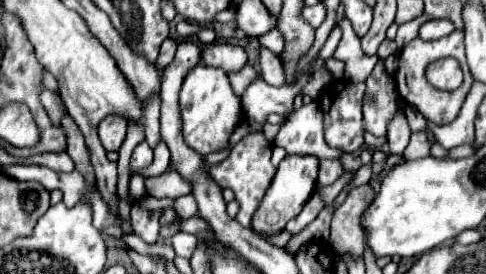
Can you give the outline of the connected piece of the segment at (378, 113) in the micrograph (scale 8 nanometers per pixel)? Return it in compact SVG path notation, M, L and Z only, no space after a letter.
M380 62L374 72L366 80L366 96L364 96L364 128L374 136L386 136L388 122L392 122L392 114L396 114L396 84L384 72Z

